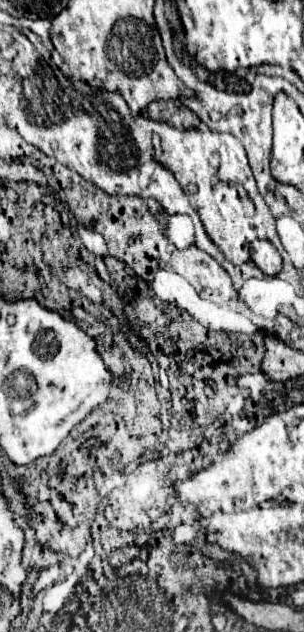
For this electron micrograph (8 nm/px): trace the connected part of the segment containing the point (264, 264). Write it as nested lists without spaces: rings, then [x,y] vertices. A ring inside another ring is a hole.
[[[255,239],[249,245],[251,261],[265,273],[265,275],[277,275],[281,271],[281,255],[267,239]]]

